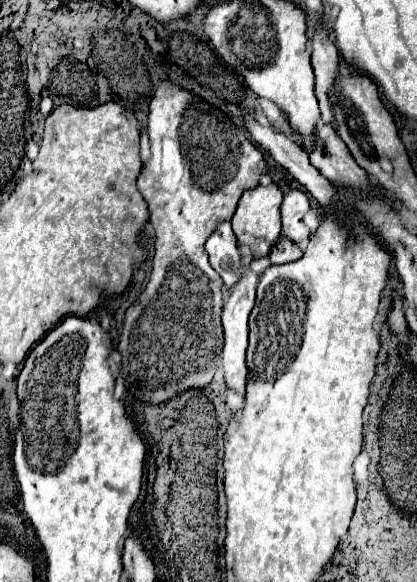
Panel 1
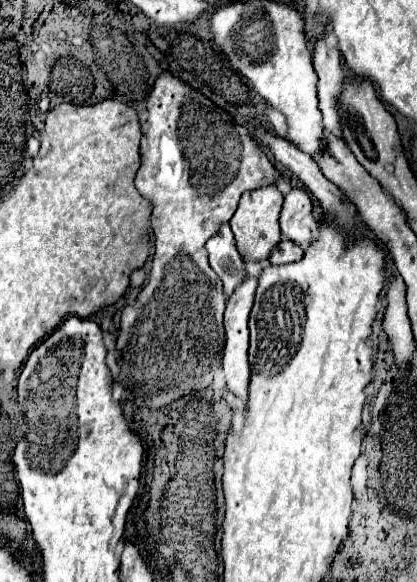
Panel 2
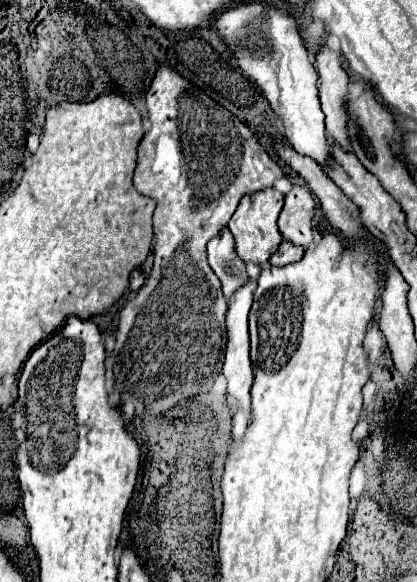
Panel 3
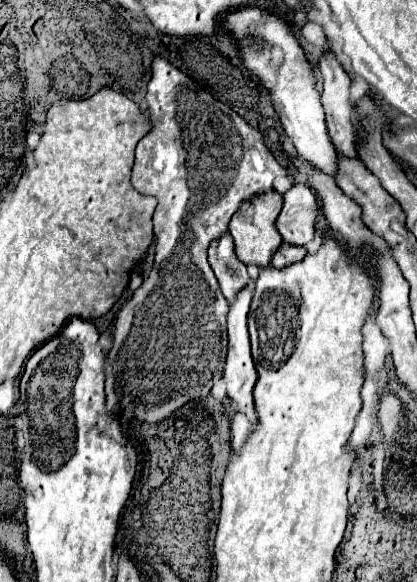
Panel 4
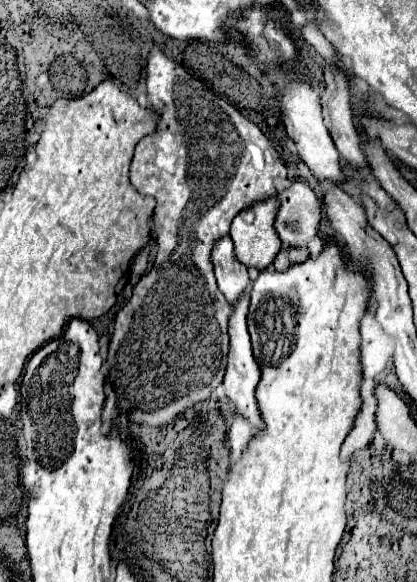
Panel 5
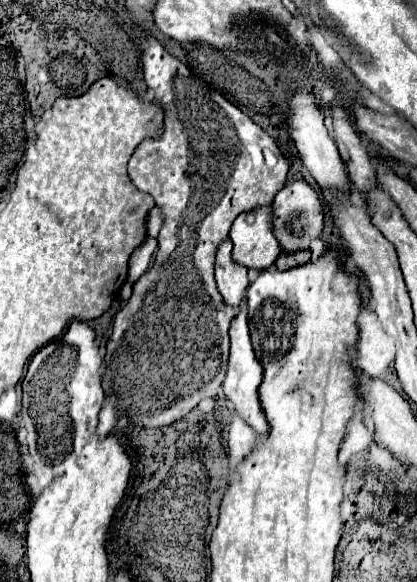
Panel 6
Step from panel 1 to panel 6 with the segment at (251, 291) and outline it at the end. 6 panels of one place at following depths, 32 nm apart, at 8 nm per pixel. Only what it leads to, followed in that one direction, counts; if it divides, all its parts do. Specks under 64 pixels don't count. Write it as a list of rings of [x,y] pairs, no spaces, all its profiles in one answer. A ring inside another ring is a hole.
[[[242,304],[240,314],[230,324],[230,364],[228,364],[228,372],[226,372],[226,380],[224,380],[224,394],[226,394],[226,398],[230,398],[230,402],[234,404],[234,410],[246,424],[250,424],[260,436],[268,436],[270,424],[266,420],[266,414],[262,410],[262,402],[258,396],[258,388],[260,388],[262,380],[264,380],[264,370],[262,370],[262,364],[254,358],[248,320],[246,320],[246,312],[244,312],[244,304]]]

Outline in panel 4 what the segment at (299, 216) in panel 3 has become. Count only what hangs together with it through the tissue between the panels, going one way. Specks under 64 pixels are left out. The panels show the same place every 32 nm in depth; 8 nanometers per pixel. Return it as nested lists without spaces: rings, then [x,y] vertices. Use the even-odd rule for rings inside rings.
[[[284,192],[284,206],[278,214],[276,228],[286,244],[306,246],[316,232],[312,224],[312,204],[300,204],[300,192]]]

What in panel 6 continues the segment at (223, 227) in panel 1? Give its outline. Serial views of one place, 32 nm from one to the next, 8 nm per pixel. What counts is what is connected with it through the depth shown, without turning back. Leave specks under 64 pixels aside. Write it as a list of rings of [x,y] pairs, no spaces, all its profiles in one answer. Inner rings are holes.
[[[226,240],[226,244],[220,244],[216,256],[216,282],[224,302],[236,308],[244,300],[244,292],[248,288],[248,274],[244,266],[232,262],[230,252],[232,252],[230,240]]]

